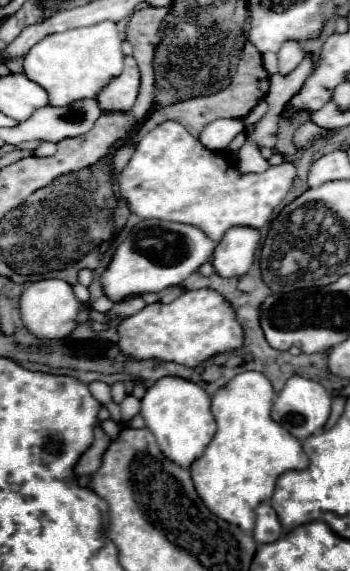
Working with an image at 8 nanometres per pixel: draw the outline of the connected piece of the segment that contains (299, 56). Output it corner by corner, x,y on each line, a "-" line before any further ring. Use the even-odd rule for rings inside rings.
287,41
277,53
277,57
279,57
279,73
287,75
289,71
295,71
297,65
303,61
303,49
299,43

